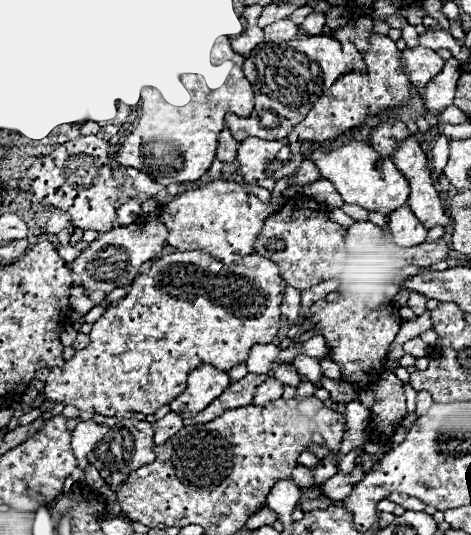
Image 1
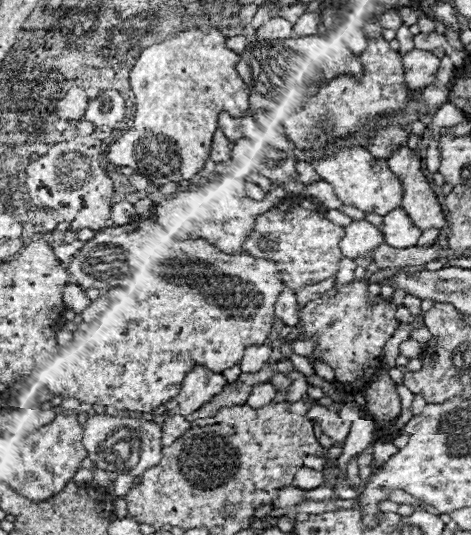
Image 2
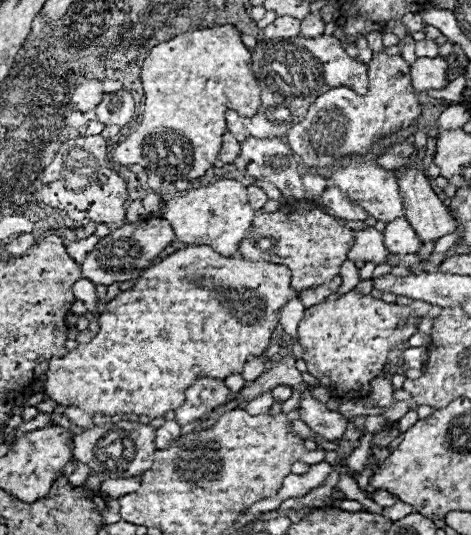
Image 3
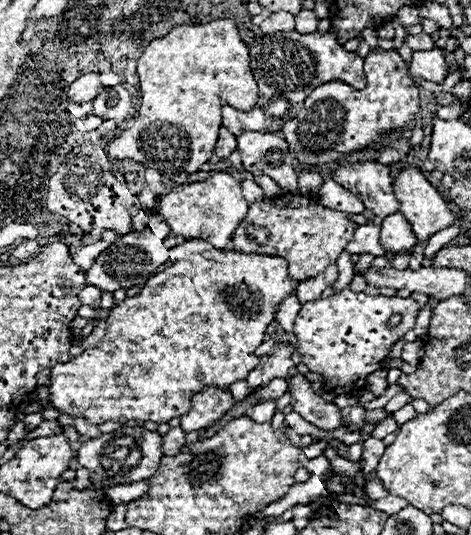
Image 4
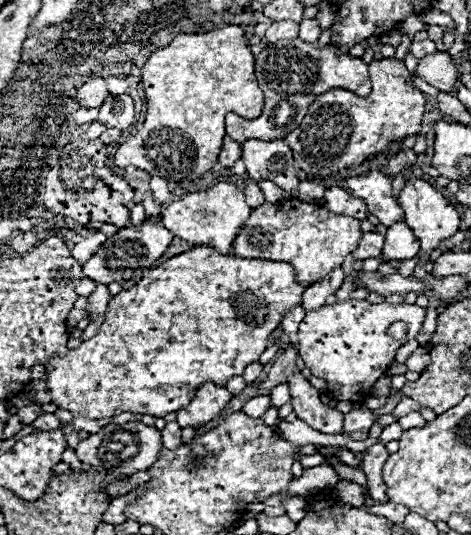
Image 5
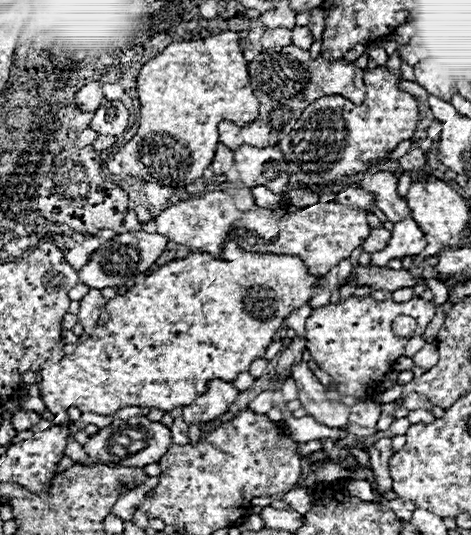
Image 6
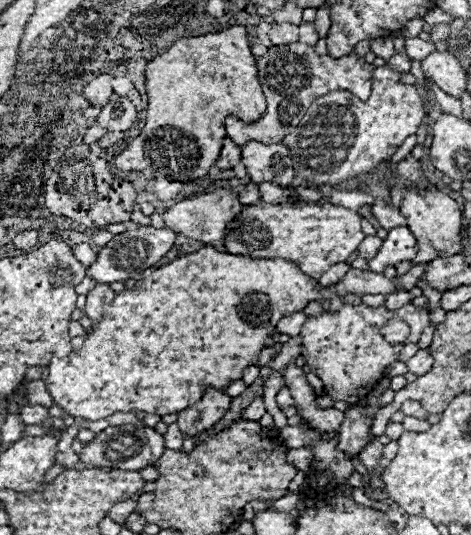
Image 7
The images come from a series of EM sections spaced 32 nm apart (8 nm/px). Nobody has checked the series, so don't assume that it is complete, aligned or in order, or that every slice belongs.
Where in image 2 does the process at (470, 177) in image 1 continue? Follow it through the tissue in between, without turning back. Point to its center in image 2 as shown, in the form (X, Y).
(461, 160)

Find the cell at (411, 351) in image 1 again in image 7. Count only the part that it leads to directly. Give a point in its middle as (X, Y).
(421, 363)

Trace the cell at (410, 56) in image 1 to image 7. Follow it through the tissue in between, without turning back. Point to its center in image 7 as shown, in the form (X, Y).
(446, 71)

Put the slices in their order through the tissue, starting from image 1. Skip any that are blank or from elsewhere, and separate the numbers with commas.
1, 2, 3, 4, 5, 6, 7

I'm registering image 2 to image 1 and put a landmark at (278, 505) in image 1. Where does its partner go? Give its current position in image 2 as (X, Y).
(284, 506)

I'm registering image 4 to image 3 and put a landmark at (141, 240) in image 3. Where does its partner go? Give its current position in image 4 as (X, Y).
(145, 246)

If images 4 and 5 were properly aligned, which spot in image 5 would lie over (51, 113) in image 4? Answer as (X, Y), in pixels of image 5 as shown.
(47, 107)

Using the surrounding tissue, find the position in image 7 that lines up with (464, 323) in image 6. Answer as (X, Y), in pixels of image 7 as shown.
(457, 328)

